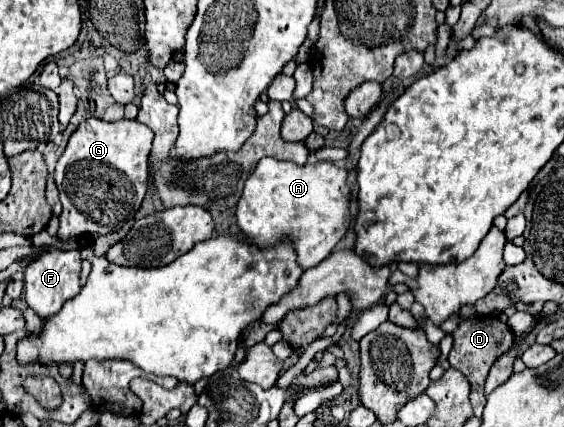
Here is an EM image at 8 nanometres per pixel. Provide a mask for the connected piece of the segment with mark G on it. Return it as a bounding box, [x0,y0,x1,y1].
[54,117,154,239]

